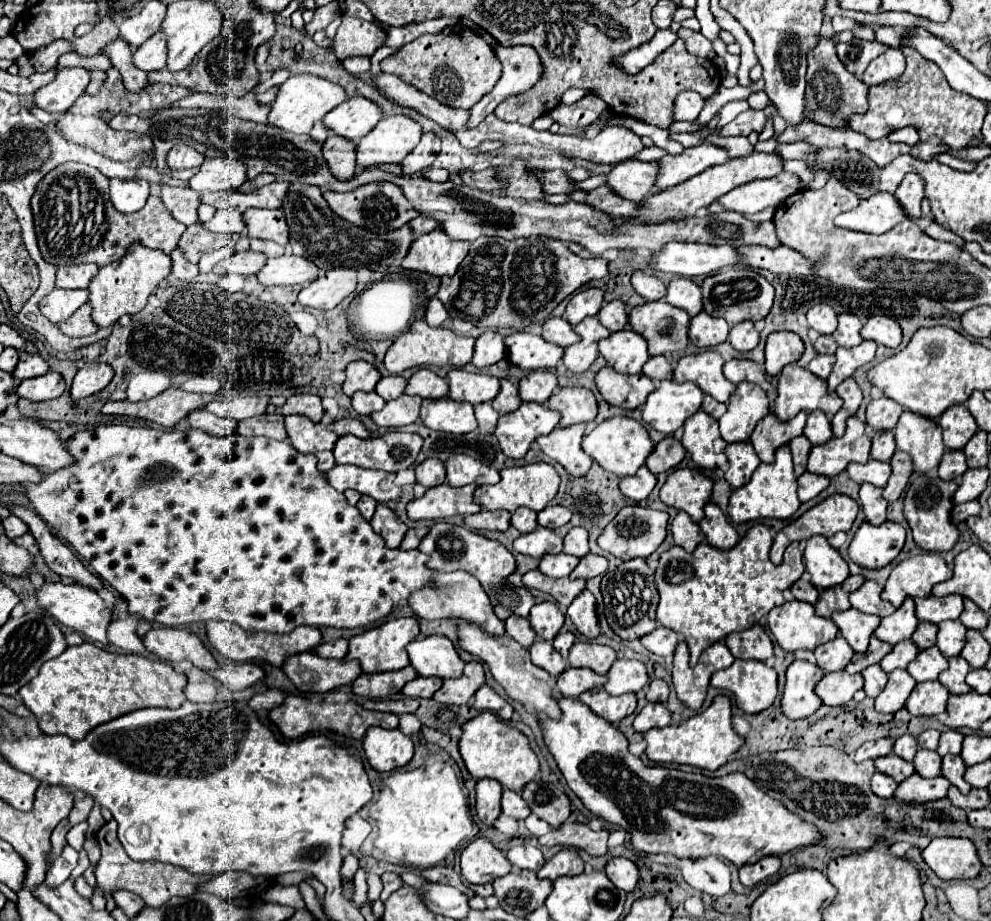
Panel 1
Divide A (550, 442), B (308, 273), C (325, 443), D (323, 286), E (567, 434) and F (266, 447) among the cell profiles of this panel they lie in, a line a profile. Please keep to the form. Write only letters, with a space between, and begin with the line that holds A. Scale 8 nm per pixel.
A E
B
C
D
F

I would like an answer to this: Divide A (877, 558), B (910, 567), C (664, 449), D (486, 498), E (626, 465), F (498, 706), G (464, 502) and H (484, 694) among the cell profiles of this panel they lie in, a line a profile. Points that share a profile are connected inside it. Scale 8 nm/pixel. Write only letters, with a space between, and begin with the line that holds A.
A
B
C
D
E
F H
G

